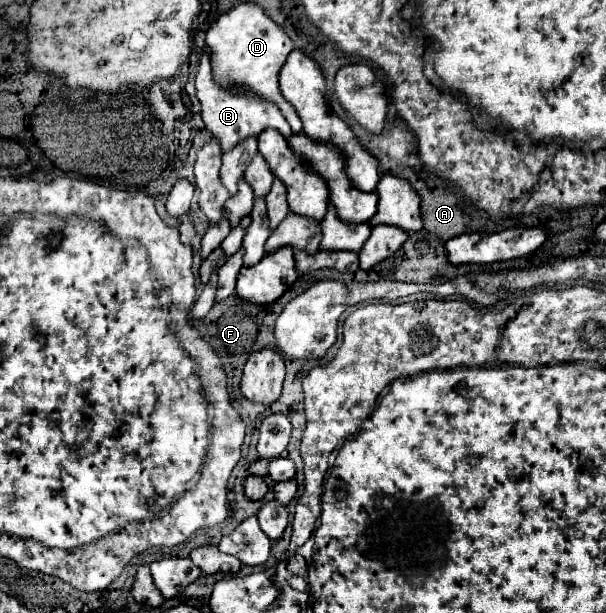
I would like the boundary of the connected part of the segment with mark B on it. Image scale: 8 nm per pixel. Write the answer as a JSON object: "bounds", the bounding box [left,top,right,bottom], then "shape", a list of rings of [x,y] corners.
{"bounds":[196,51,292,153],"shape":[[[208,51],[200,59],[200,69],[196,75],[196,97],[202,103],[202,121],[206,125],[206,131],[214,139],[220,141],[222,153],[234,149],[242,139],[258,137],[264,129],[276,129],[286,139],[290,139],[290,135],[292,135],[288,121],[282,117],[280,109],[276,109],[276,105],[272,105],[270,101],[258,101],[258,97],[252,97],[252,95],[236,95],[236,93],[222,89],[220,85],[216,85],[212,81]]]}

